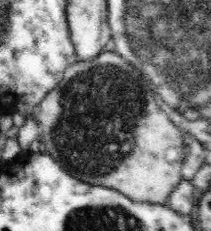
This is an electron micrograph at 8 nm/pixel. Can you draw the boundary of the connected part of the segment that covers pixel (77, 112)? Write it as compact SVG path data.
M101 51L95 59L71 63L63 73L62 83L36 108L42 142L48 155L75 179L115 189L137 203L165 205L182 179L182 163L188 153L187 136L171 123L160 109L161 103L157 105L155 101L160 101L158 96L151 93L147 81L133 64L116 51Z

